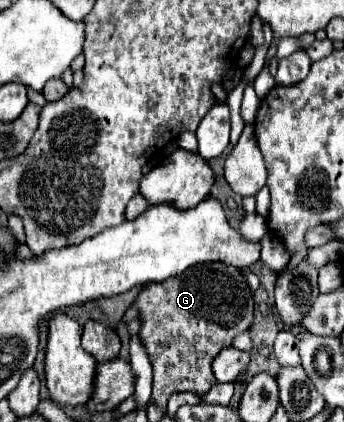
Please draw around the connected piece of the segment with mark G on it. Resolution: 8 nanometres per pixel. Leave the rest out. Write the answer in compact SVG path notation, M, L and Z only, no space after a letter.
M222 262L198 264L162 284L146 284L134 306L140 308L140 336L154 368L152 400L166 406L174 392L206 394L214 384L212 360L236 334L252 326L254 300L246 276Z

